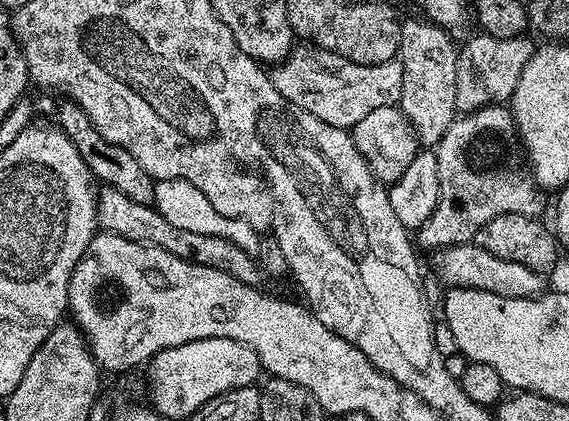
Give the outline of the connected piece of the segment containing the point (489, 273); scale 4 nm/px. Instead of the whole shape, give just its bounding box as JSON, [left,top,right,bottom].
[432,243,547,299]

